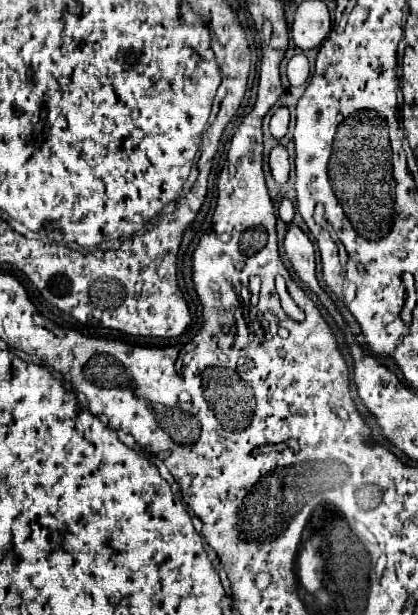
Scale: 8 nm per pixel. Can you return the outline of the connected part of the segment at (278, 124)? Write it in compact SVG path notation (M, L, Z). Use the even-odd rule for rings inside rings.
M287 106L275 108L275 112L271 116L271 134L277 140L281 140L287 134L287 126L289 126L289 108Z

